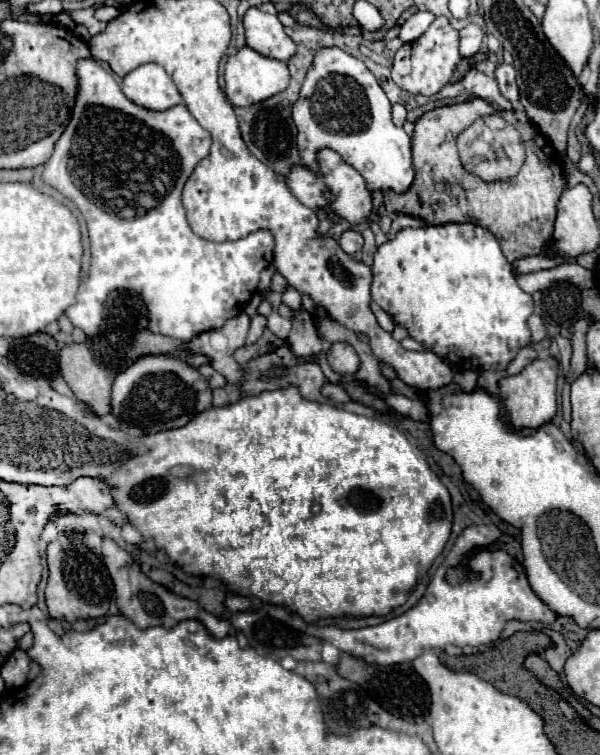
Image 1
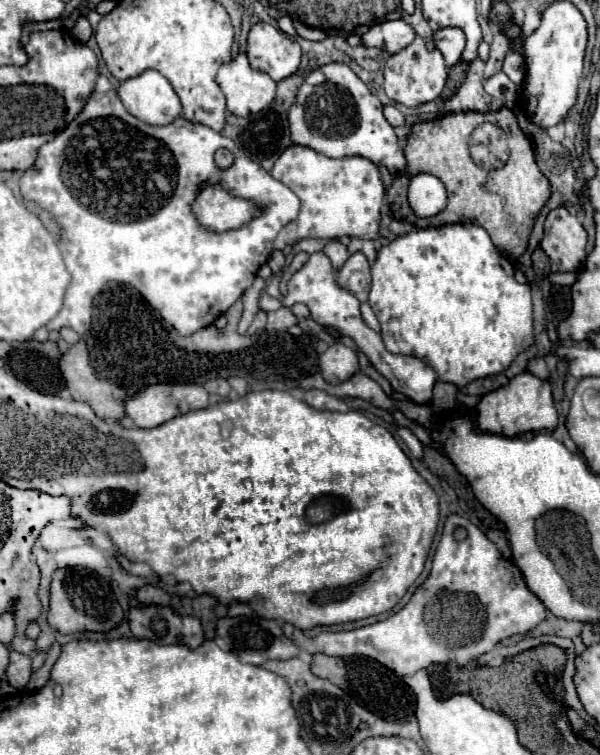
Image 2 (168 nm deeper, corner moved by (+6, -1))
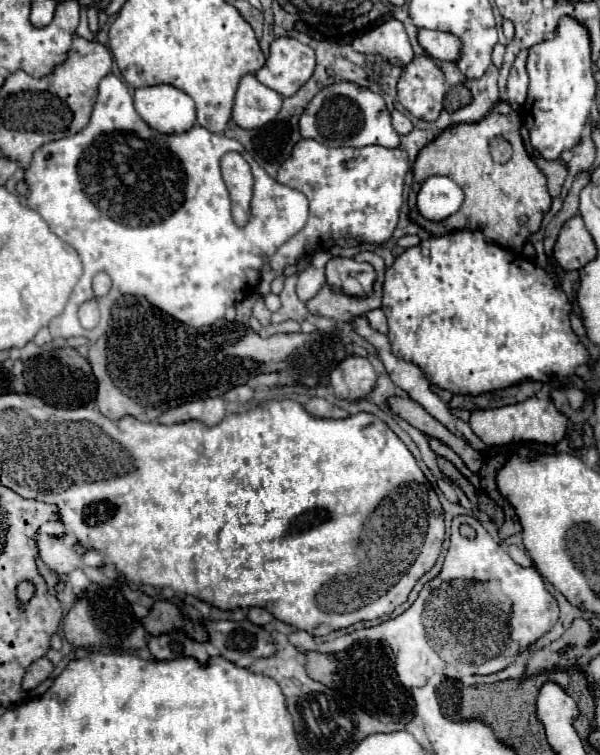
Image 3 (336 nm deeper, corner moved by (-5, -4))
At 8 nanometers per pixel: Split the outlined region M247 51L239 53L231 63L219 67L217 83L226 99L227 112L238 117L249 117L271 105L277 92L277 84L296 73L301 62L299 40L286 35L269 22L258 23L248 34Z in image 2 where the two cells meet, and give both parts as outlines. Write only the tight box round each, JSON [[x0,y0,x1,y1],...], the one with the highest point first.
[[247,22,301,84],[217,53,277,117]]

